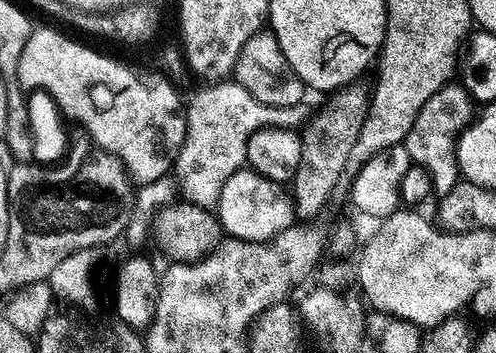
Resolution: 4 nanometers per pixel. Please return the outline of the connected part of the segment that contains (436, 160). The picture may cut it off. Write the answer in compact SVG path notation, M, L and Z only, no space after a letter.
M446 84L434 95L430 95L430 99L426 99L422 111L418 111L418 119L414 119L414 127L410 127L406 135L403 145L414 165L426 167L432 179L433 194L449 193L462 180L456 158L456 140L472 124L474 120L472 108L474 108L472 96L463 84Z

